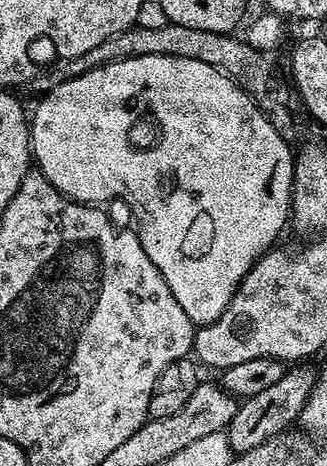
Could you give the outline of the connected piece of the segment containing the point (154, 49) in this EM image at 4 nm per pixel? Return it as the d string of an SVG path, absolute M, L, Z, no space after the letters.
M170 21L161 28L143 28L135 25L111 36L111 40L103 40L103 44L91 48L91 52L83 52L83 56L54 61L54 66L47 67L42 74L32 75L31 87L33 86L37 96L44 96L59 84L85 74L88 70L94 70L96 66L105 66L108 62L118 62L121 58L135 56L183 56L183 60L203 60L203 64L211 64L211 68L238 82L253 97L253 103L264 114L269 115L271 124L277 129L279 136L293 140L297 134L299 99L292 85L288 81L281 82L272 60L269 59L272 57L266 51L251 48L251 44L246 42L244 37L233 32L203 32L203 28L183 28L183 24Z

